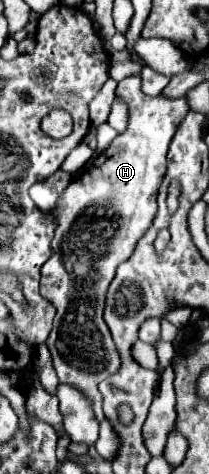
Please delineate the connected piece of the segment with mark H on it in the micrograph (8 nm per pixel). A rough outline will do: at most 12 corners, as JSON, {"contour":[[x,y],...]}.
{"contour":[[119,82],[127,130],[73,178],[41,296],[59,382],[93,400],[121,358],[103,320],[153,224],[185,98]]}

